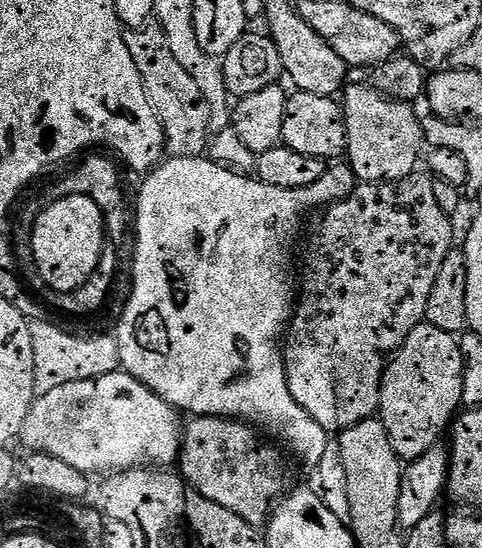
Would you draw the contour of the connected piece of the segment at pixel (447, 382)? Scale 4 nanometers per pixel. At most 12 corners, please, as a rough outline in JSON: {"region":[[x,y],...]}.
{"region":[[418,324],[387,363],[377,415],[398,459],[443,439],[462,346]]}

